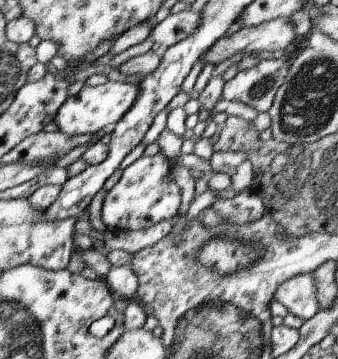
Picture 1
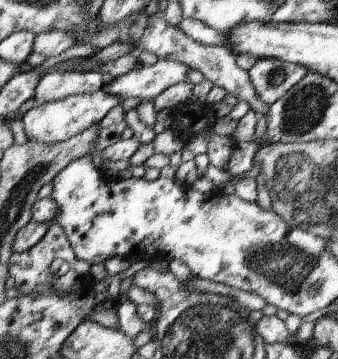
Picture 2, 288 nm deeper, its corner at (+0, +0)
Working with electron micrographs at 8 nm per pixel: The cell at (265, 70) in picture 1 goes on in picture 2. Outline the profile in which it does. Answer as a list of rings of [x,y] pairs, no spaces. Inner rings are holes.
[[[271,58],[257,60],[247,72],[257,100],[263,102],[265,106],[275,104],[305,74],[307,74],[307,68],[301,68],[299,64],[279,62]]]

